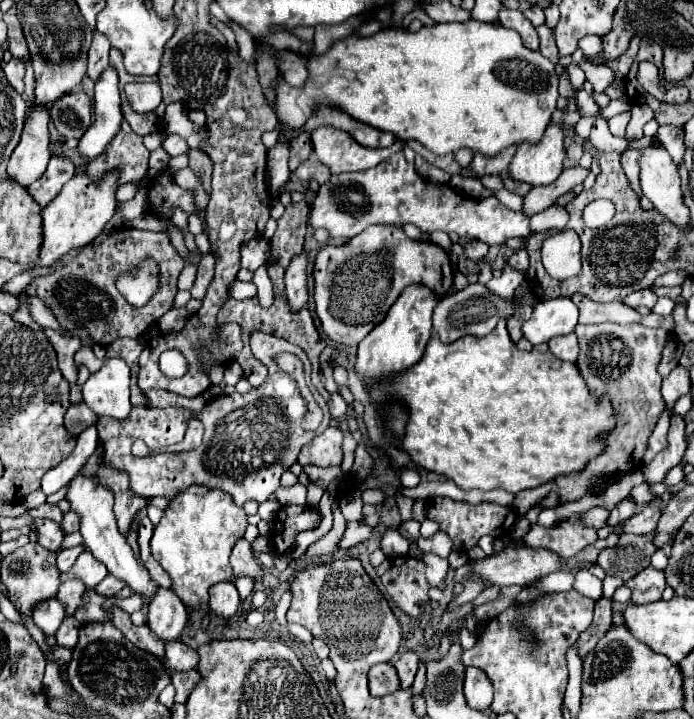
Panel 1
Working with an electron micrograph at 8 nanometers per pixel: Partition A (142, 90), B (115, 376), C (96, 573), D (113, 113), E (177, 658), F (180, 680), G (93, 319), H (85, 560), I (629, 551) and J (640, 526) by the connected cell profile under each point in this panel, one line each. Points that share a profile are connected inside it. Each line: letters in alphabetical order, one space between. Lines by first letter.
A
B
C H
D
E
F
G
I
J

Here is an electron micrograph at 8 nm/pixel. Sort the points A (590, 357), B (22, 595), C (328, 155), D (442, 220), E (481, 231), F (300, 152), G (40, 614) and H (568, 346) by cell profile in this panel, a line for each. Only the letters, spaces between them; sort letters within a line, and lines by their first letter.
A
B
C
D E
F
G
H

